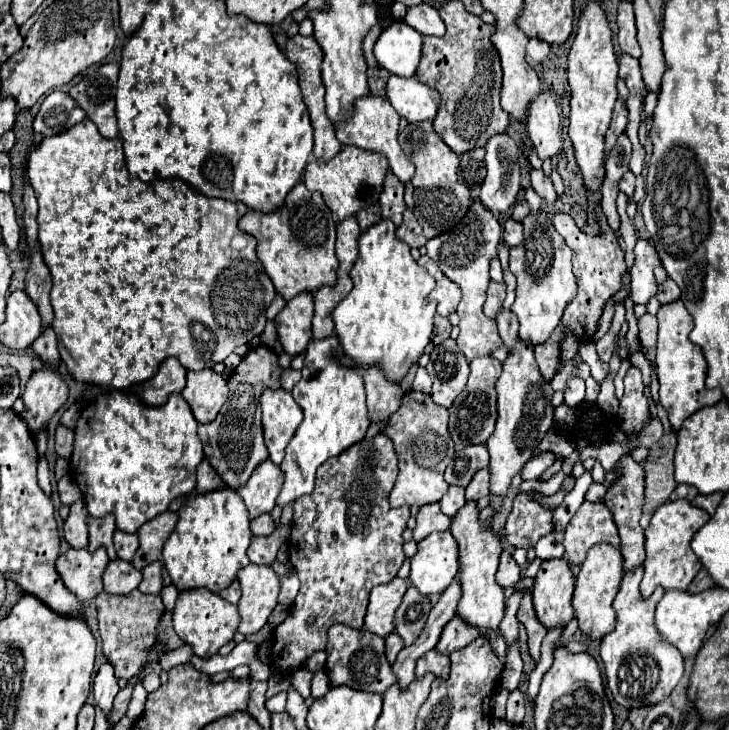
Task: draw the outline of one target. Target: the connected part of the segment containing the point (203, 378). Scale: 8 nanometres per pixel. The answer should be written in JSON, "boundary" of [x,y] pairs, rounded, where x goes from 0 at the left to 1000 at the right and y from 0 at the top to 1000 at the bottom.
{"boundary":[[[292,505],[259,508],[257,527],[248,536],[273,579],[289,579],[298,571],[311,549],[311,538],[311,522]]]}

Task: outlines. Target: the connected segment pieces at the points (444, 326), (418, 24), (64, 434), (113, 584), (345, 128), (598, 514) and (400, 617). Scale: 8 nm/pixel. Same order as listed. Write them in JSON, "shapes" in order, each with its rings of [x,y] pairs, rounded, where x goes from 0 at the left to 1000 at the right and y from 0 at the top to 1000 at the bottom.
{"shapes":[[[[597,432],[597,448],[594,448],[594,459],[591,459],[594,470],[597,473],[608,470],[610,464],[616,464],[616,456],[619,456],[619,442],[610,434]]],[[[572,7],[572,10],[558,12],[556,32],[564,34],[567,40],[572,40],[580,51],[586,51],[586,48],[597,48],[597,51],[610,48],[610,32],[602,23],[599,12],[591,10],[591,7]]],[[[82,579],[77,588],[75,618],[80,625],[95,629],[99,623],[102,592],[95,585],[86,585]]],[[[169,766],[150,768],[150,779],[141,788],[144,810],[152,815],[177,815],[182,807],[191,804],[196,785],[185,779],[180,771],[171,771]]],[[[514,130],[492,136],[490,144],[487,144],[484,163],[462,171],[460,179],[462,179],[462,190],[471,199],[484,199],[484,201],[492,201],[492,204],[525,210],[531,215],[534,226],[536,226],[536,234],[545,240],[545,245],[550,251],[561,251],[567,245],[569,229],[556,215],[556,210],[553,210],[553,204],[547,201],[547,193],[545,193],[545,185],[547,185],[547,155],[534,144],[534,138],[525,138],[523,133],[514,133]]],[[[802,684],[775,725],[772,749],[778,766],[786,774],[797,774],[805,755],[819,744],[835,744],[852,752],[852,738],[838,697],[833,697],[830,689],[813,689]]],[[[567,804],[558,807],[553,826],[547,829],[542,840],[542,867],[547,867],[556,878],[556,884],[564,884],[569,873],[578,867],[586,842],[591,837],[591,823],[588,818],[578,815]]]]}

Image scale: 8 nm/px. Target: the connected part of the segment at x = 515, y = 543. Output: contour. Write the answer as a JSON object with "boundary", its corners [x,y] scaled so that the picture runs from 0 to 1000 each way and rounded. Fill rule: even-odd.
{"boundary":[[[723,673],[723,675],[712,675],[704,686],[704,697],[698,703],[698,711],[695,711],[695,722],[693,722],[693,736],[695,736],[695,744],[704,749],[704,752],[728,752],[734,749],[734,744],[748,736],[750,730],[759,727],[759,697],[750,697],[748,692],[742,692],[734,678],[739,678],[737,673]]]}

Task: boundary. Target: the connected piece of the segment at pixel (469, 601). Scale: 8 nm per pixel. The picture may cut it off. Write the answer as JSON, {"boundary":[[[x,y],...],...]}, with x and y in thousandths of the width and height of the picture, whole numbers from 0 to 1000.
{"boundary":[[[641,689],[635,695],[635,703],[621,711],[619,730],[630,744],[630,774],[632,774],[632,804],[635,818],[630,823],[627,842],[657,862],[663,873],[671,873],[671,864],[682,864],[690,845],[693,845],[693,812],[690,804],[679,796],[679,785],[684,777],[684,763],[690,758],[687,741],[676,733],[674,725],[665,725],[663,716],[654,714],[654,697],[652,692]]]}

